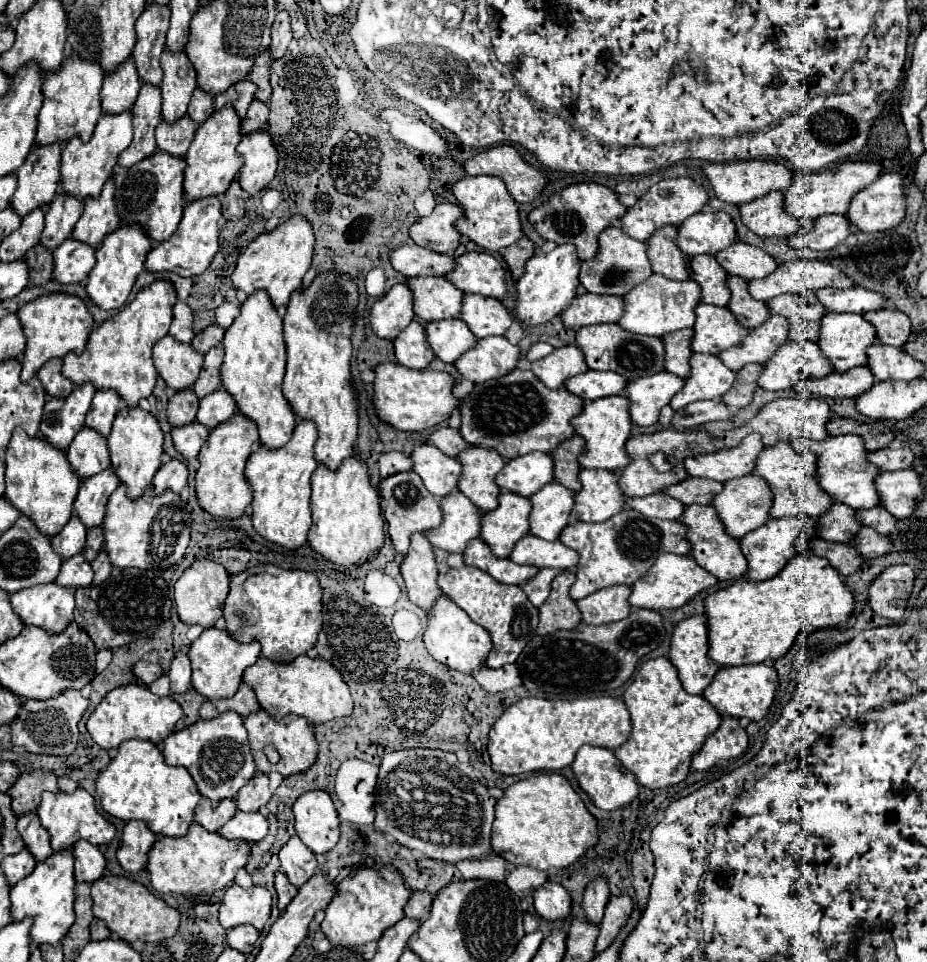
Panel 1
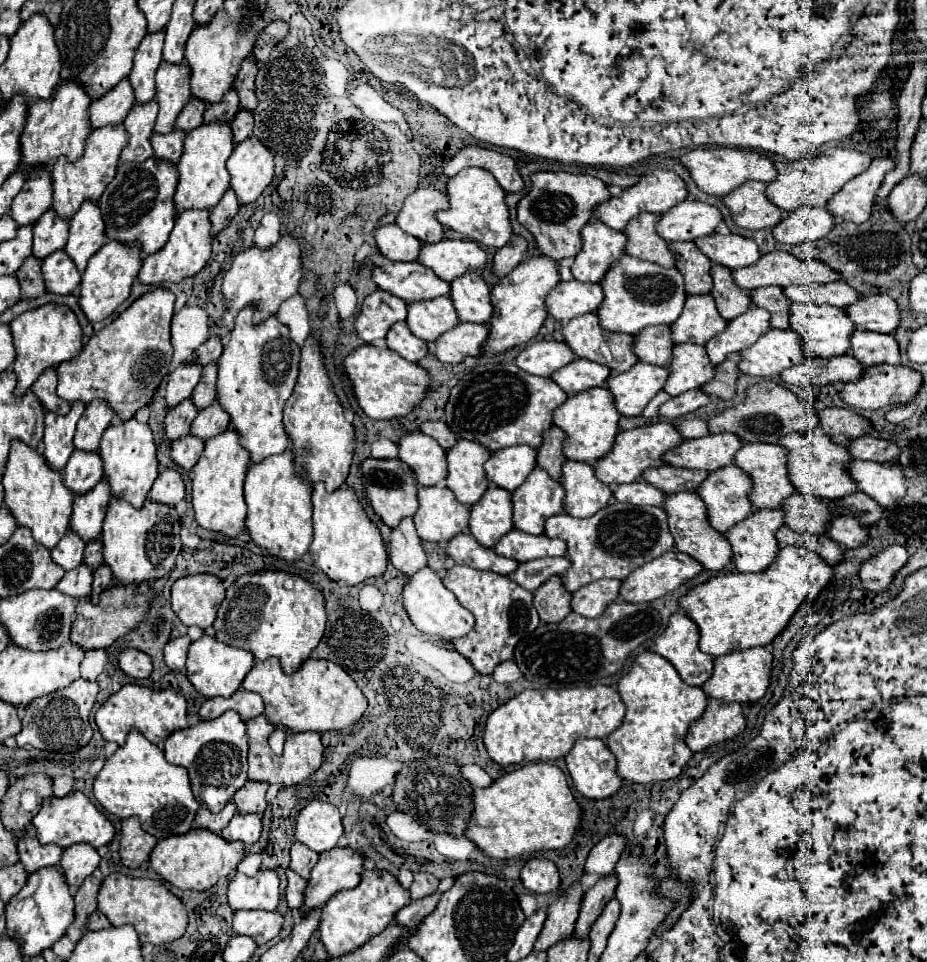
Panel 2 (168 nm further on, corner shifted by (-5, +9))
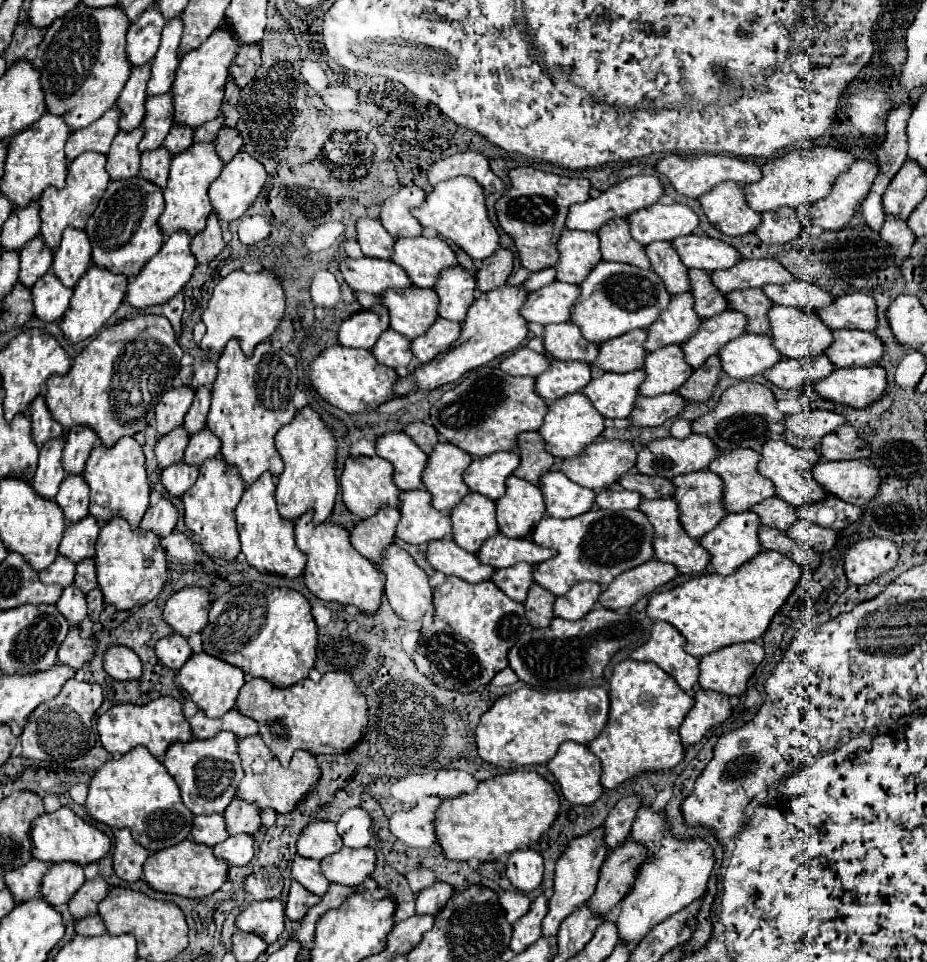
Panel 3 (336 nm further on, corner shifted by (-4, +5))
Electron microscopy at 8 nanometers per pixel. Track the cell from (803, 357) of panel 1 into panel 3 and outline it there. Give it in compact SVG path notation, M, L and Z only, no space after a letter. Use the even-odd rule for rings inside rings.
M742 334L726 342L718 350L718 358L722 370L730 378L738 380L762 374L766 372L766 368L782 360L778 350L774 350L770 342L770 336L754 336L754 334Z

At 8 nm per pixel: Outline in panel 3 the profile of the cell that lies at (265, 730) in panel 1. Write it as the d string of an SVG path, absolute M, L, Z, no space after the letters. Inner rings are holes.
M250 736L244 738L238 744L238 756L242 760L242 770L244 770L244 778L236 788L236 798L256 804L260 812L264 810L274 810L278 814L288 814L294 810L294 806L318 784L320 780L320 768L316 764L316 758L312 754L306 752L298 752L294 754L292 762L288 768L282 768L278 758L274 758L274 754L268 750L268 746L262 742L262 738Z

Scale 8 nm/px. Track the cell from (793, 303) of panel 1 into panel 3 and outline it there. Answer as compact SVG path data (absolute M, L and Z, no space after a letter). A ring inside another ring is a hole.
M748 288L748 290L734 290L726 294L728 308L746 314L746 332L748 334L766 334L768 322L766 322L766 310L770 310L770 300L766 294L762 294L760 288Z

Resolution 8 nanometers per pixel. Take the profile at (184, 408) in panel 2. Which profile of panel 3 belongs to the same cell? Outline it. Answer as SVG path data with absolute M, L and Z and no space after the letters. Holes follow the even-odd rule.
M178 426L178 430L172 430L166 438L160 438L154 448L158 468L164 470L164 468L180 462L184 458L186 446L188 446L188 438L186 438L186 430L182 430L182 426Z

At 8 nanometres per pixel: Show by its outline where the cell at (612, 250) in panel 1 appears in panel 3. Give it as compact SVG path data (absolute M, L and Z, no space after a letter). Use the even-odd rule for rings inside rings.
M562 230L558 238L558 262L556 262L556 280L566 284L578 284L586 274L598 264L600 246L594 232L580 230Z

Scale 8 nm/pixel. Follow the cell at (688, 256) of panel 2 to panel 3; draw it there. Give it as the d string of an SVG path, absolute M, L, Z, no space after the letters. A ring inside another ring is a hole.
M652 242L646 246L646 256L650 258L652 270L662 278L670 294L690 292L690 282L686 278L688 268L680 266L678 254L670 250L670 242Z

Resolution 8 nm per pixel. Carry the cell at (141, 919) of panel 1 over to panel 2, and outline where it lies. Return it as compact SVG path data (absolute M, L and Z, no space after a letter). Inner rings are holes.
M109 874L99 890L99 910L109 918L113 926L131 924L139 936L139 942L151 942L151 944L163 944L171 942L179 936L183 936L183 930L187 926L187 912L181 904L181 900L171 894L161 880L151 878L131 878L125 874Z

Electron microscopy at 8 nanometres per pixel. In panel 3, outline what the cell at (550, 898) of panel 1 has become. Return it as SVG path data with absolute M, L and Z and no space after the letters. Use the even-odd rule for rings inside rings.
M530 848L514 850L506 862L506 876L518 890L534 890L542 880L542 856Z

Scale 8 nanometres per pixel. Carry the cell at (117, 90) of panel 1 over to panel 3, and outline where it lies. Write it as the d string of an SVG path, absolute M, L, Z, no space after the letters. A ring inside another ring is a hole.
M110 108L102 118L92 122L88 128L76 130L66 142L66 158L72 162L82 152L108 154L114 136L118 134L118 108Z

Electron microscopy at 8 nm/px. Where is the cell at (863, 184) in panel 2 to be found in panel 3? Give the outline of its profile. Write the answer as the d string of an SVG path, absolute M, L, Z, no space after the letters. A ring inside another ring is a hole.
M856 160L854 164L850 164L850 168L846 172L842 172L832 186L832 192L816 202L810 204L802 204L796 208L796 218L802 222L802 226L820 226L824 230L842 230L842 226L846 226L846 222L850 222L850 218L856 214L858 210L858 202L866 196L866 190L870 190L874 178L878 174L876 164L866 162L866 160Z

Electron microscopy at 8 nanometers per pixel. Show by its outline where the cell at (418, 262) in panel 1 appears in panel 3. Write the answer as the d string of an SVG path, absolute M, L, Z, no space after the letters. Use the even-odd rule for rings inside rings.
M358 218L356 220L356 238L364 252L370 258L390 258L390 246L394 238L386 234L384 226L372 218Z

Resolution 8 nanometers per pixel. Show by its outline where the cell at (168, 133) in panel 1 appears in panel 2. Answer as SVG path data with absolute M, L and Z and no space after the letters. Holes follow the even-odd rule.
M171 130L167 134L153 134L151 144L157 158L165 158L169 162L179 162L183 154L183 140L187 132L185 130Z

